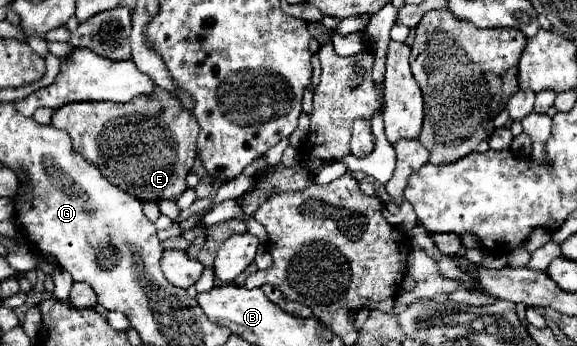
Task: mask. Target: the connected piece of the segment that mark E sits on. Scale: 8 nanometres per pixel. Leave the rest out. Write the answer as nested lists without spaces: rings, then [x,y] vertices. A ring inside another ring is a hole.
[[[157,88],[153,98],[133,102],[69,102],[55,110],[51,126],[67,130],[75,150],[81,150],[117,188],[141,202],[177,200],[187,190],[187,174],[197,158],[199,124],[177,98]]]

